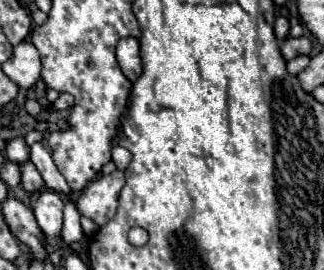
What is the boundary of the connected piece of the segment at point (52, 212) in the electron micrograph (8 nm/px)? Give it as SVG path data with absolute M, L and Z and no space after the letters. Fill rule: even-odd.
M44 189L34 205L34 217L46 237L58 237L62 229L62 209L64 203L60 195L52 189Z

